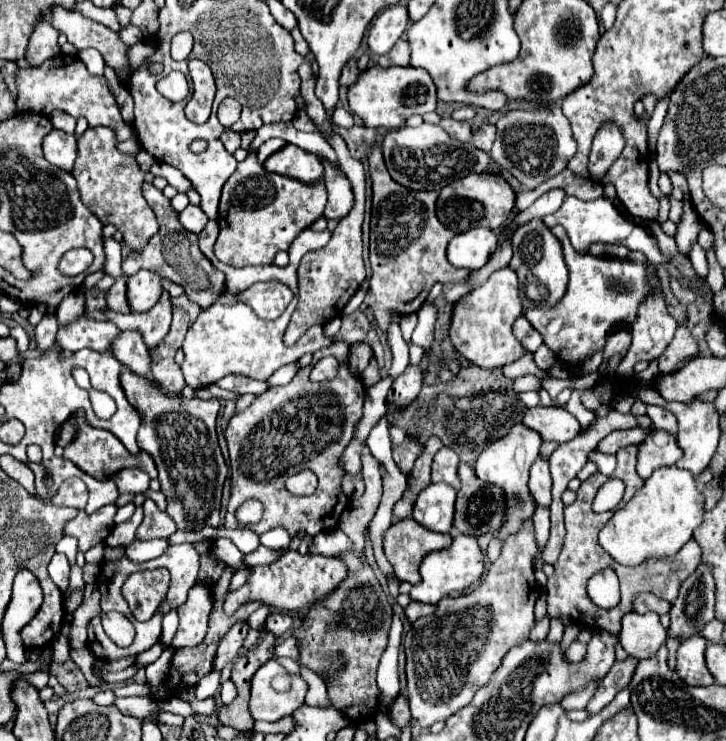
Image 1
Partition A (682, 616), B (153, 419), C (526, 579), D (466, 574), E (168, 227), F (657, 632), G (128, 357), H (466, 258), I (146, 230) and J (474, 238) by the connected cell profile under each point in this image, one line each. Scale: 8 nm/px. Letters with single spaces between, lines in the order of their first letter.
A
B
C
D
E
F
G
H J
I

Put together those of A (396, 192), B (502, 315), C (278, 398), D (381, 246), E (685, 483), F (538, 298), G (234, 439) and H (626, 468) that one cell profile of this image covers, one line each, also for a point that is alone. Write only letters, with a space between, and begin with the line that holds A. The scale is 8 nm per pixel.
A D
B
C G
E
F
H

